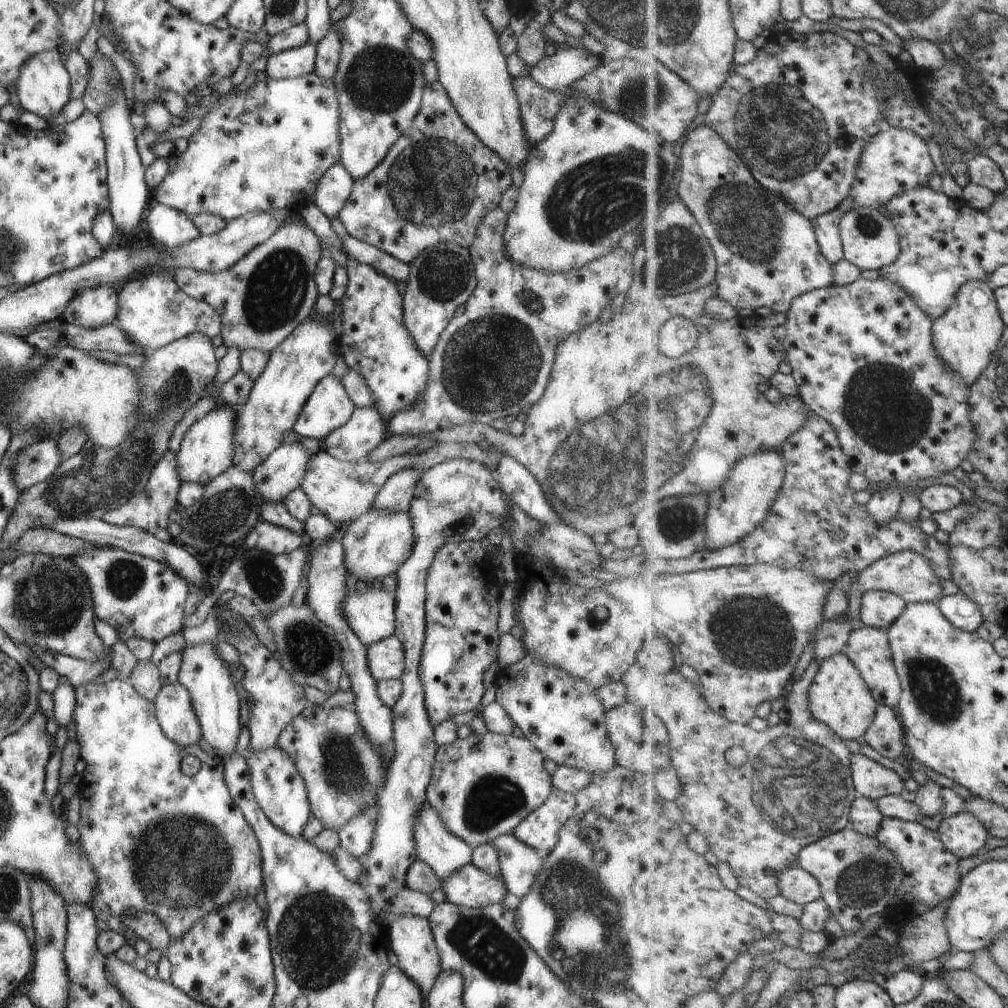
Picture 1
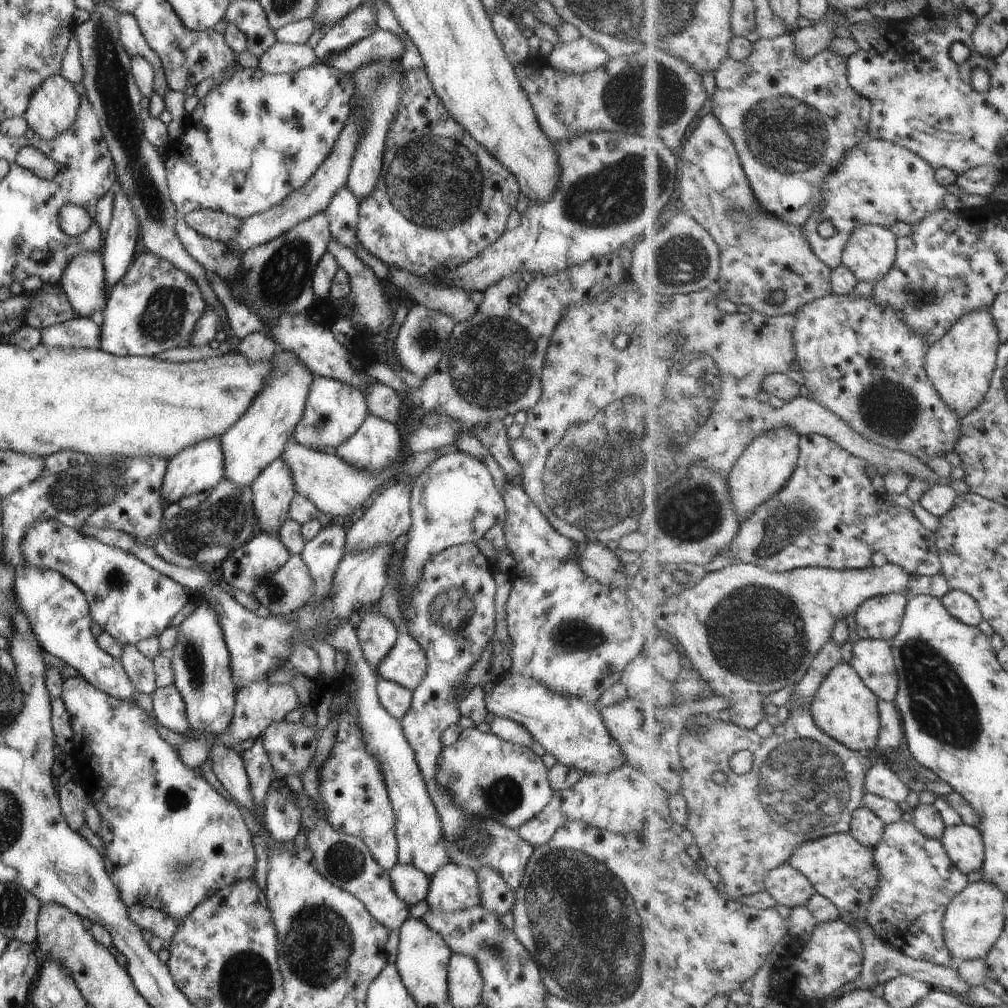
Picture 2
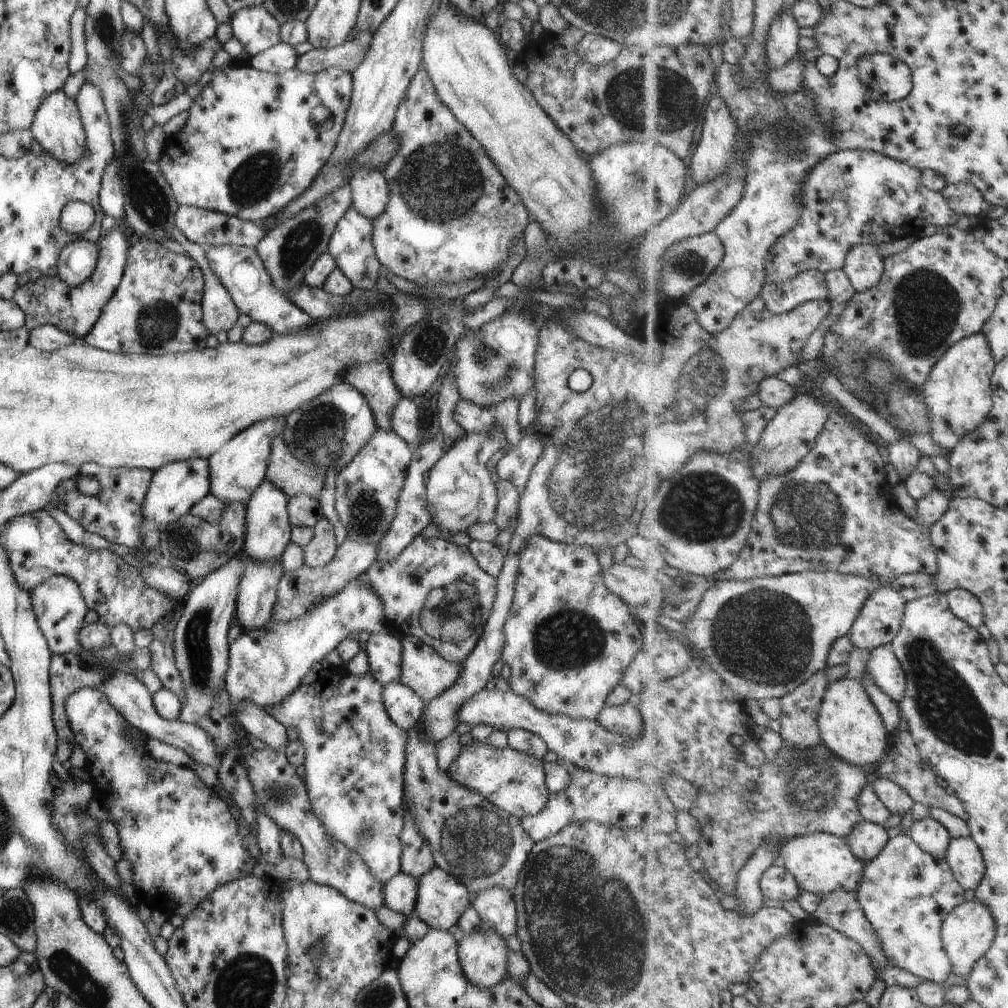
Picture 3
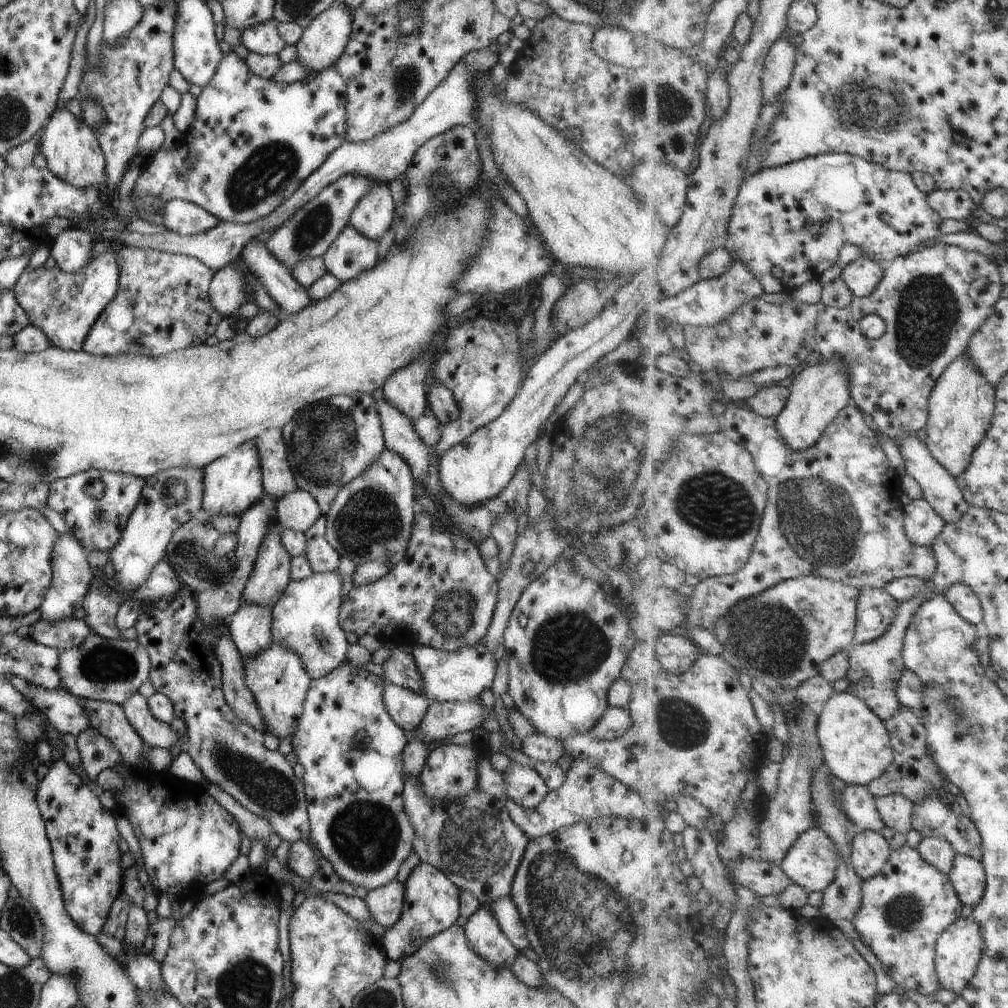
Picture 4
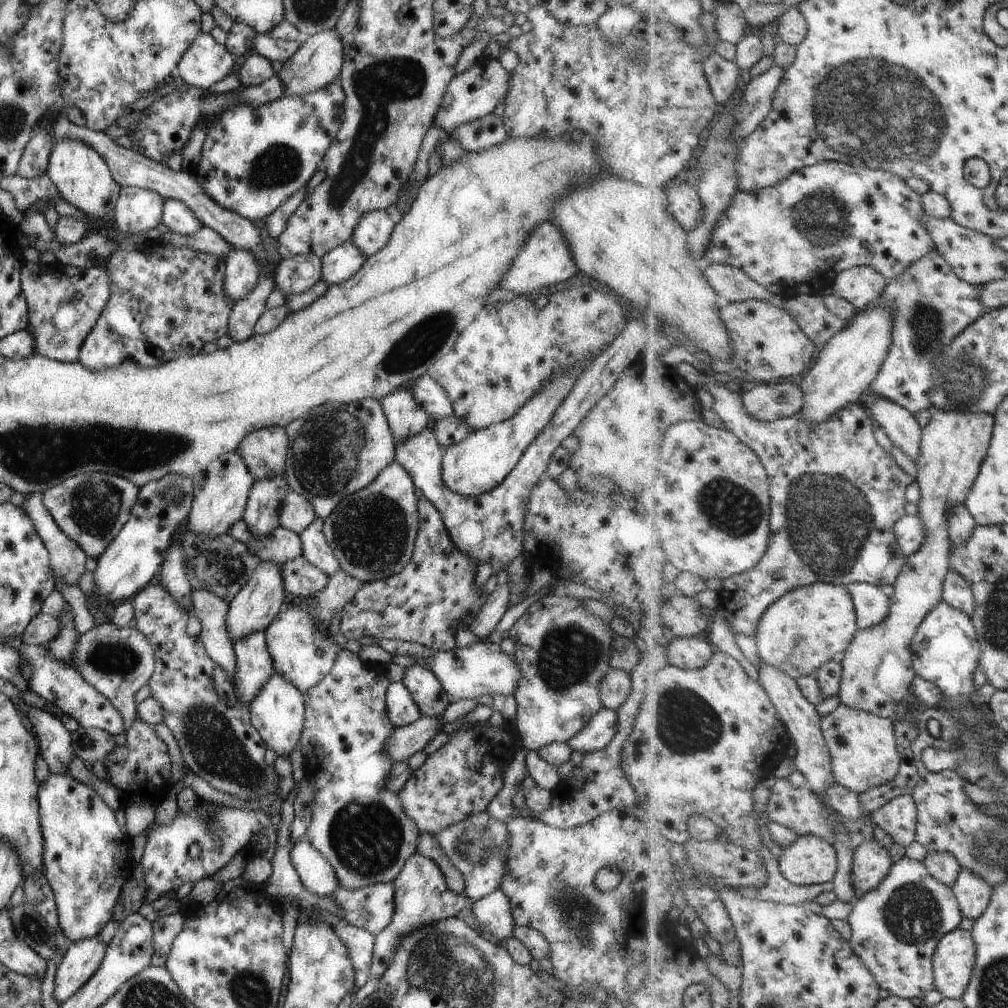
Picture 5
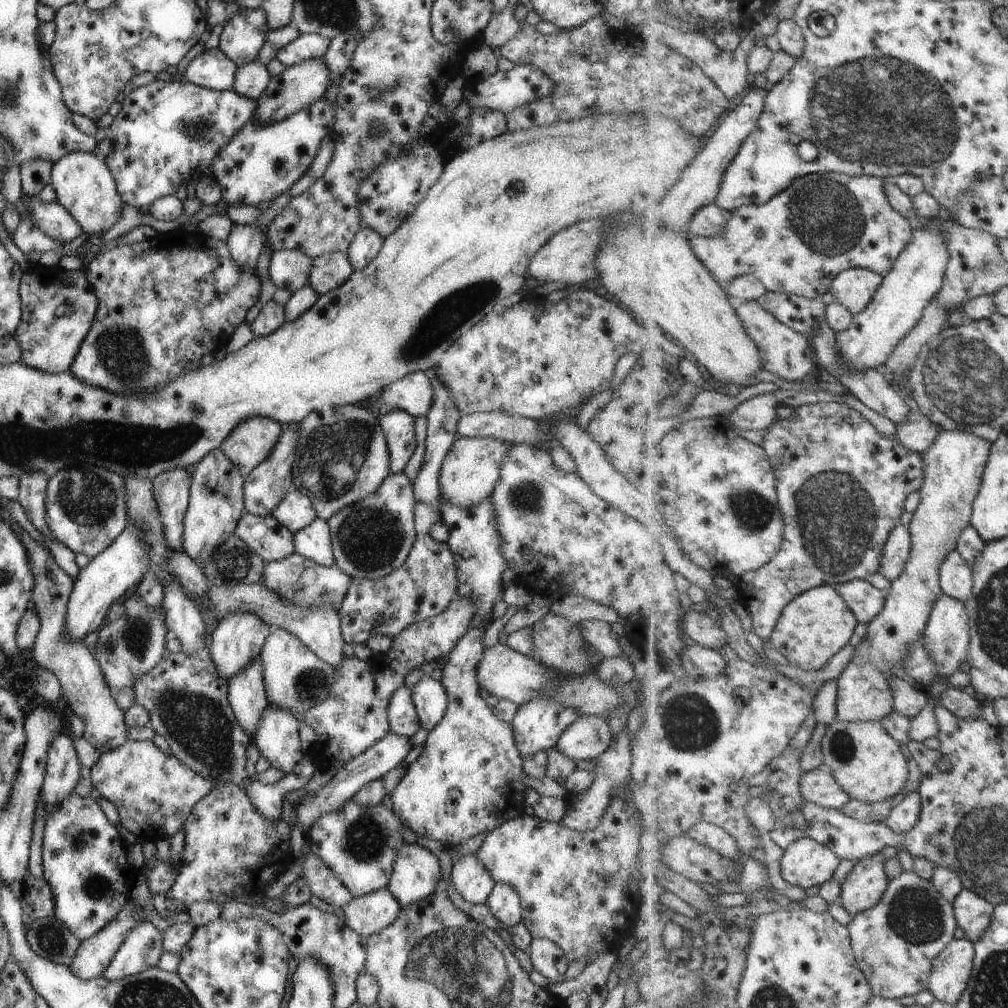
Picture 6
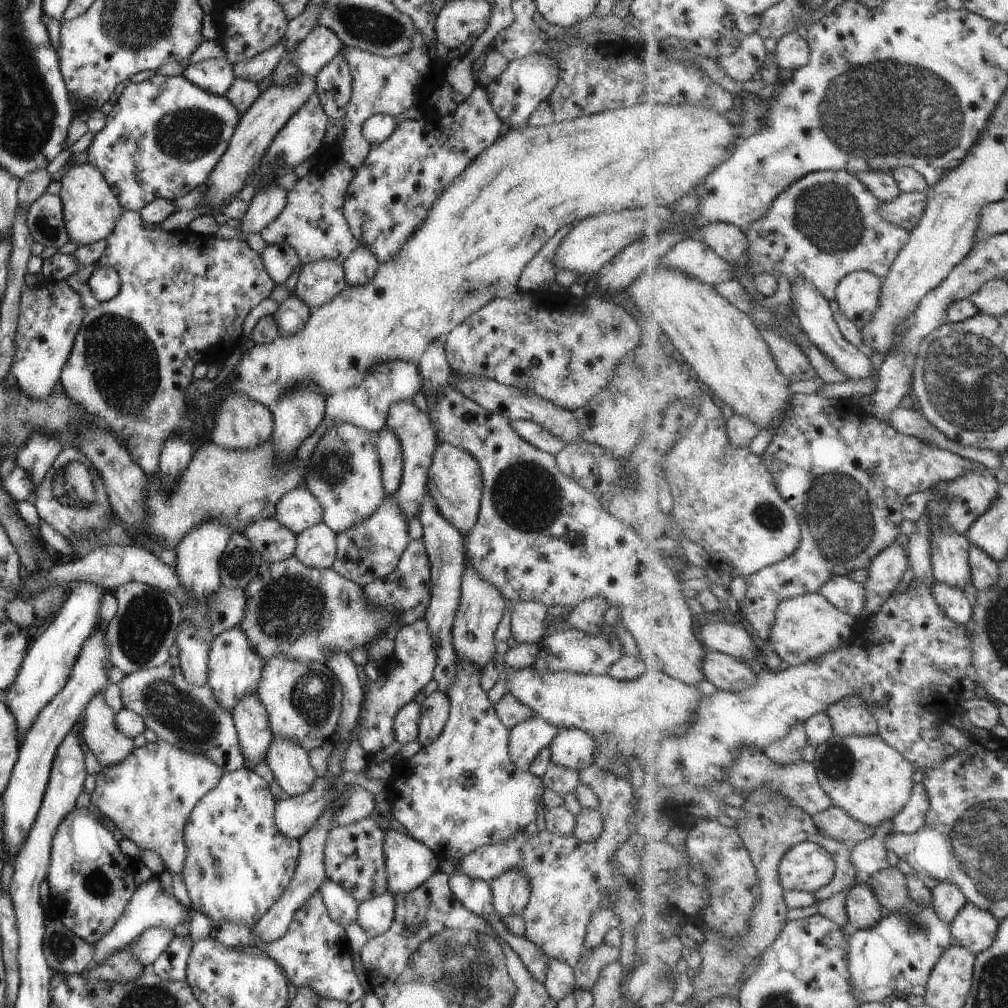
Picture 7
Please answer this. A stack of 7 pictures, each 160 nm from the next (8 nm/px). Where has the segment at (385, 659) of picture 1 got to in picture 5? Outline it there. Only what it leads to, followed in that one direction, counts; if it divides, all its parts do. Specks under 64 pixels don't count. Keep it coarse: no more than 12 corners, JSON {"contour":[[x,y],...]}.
{"contour":[[488,640],[425,661],[451,701],[512,694],[521,674]]}

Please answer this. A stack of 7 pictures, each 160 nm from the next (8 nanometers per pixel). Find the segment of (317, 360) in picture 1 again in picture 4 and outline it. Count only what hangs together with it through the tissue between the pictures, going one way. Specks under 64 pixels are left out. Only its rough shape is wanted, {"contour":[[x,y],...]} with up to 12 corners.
{"contour":[[254,439],[202,468],[200,513],[239,516],[264,492]]}

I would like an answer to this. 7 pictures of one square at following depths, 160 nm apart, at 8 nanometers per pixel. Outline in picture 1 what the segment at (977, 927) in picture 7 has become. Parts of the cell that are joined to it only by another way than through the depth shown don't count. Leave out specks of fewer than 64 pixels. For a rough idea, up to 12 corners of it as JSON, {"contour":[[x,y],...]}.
{"contour":[[967,812],[937,828],[947,850],[962,858],[986,851],[991,836]]}

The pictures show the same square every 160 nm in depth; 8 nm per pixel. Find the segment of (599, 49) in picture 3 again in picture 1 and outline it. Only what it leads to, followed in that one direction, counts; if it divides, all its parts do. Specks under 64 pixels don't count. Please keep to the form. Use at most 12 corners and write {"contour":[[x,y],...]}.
{"contour":[[558,46],[531,66],[539,86],[561,91],[600,63]]}

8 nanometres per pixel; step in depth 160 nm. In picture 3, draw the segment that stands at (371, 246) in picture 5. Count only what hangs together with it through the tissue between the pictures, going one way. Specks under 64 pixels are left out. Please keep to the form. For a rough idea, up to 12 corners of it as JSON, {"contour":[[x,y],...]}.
{"contour":[[375,169],[348,180],[352,207],[367,220],[387,206],[389,184]]}

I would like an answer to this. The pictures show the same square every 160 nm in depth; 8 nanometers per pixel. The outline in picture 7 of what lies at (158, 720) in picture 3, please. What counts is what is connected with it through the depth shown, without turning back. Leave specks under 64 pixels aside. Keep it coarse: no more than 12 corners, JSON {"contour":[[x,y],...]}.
{"contour":[[157,738],[94,775],[90,803],[179,875],[223,773]]}

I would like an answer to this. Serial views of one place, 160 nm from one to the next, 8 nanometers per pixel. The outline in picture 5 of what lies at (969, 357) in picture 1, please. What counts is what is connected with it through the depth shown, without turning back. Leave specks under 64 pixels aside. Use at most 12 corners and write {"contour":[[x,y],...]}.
{"contour":[[934,405],[915,467],[925,542],[889,617],[844,653],[839,700],[893,719],[917,630],[943,601],[949,514],[995,416]]}

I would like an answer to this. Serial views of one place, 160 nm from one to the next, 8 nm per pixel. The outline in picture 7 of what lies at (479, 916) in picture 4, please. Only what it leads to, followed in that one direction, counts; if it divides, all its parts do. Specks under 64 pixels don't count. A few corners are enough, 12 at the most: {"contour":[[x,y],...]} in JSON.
{"contour":[[519,870],[490,880],[498,916],[527,909],[529,882]]}

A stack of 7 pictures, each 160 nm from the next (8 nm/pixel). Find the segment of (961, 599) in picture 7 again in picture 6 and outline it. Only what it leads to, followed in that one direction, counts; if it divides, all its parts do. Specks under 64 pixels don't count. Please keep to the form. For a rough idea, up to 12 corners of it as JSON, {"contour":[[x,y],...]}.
{"contour":[[943,593],[923,638],[942,679],[968,662],[966,605]]}

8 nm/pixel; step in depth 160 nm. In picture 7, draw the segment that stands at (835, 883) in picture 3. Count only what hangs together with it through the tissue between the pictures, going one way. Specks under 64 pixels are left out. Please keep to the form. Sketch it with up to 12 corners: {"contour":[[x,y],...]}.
{"contour":[[795,846],[780,865],[786,890],[813,896],[833,878],[833,854]]}

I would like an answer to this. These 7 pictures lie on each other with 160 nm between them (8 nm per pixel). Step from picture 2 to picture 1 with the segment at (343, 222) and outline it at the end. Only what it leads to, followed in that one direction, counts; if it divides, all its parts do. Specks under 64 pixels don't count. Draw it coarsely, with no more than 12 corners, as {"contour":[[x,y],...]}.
{"contour":[[340,162],[317,179],[311,201],[336,218],[354,180]]}

